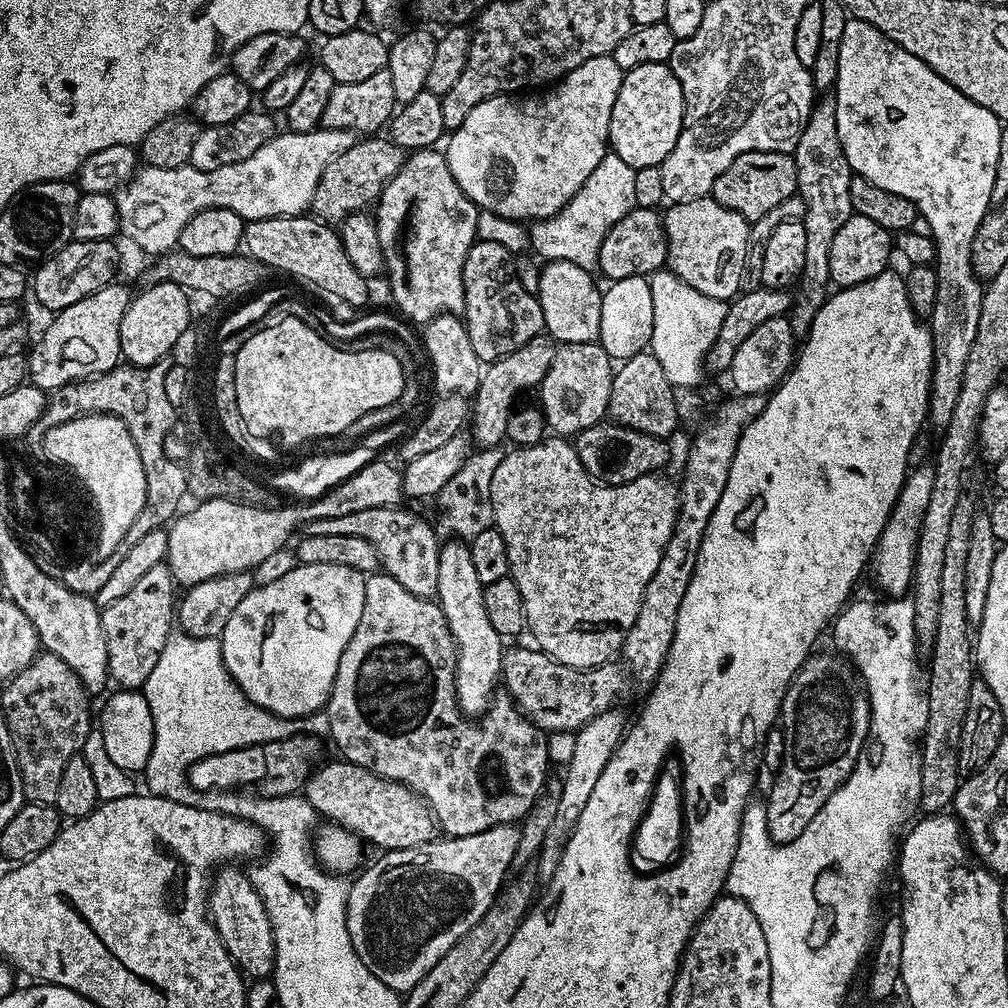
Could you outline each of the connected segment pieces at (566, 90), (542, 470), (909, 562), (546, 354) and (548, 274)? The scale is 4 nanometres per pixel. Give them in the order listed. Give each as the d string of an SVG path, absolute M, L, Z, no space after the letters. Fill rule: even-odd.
M612 55L595 56L539 94L505 94L478 102L478 106L466 114L466 122L455 128L446 140L446 155L454 182L458 182L466 198L476 203L477 209L514 221L549 220L582 190L586 178L594 174L594 166L598 166L609 151L610 110L614 110L614 98L618 98L624 74L625 69L614 62Z
M545 438L525 448L513 447L511 451L504 455L501 464L494 470L493 480L490 482L490 495L493 498L494 526L506 542L508 570L512 581L518 586L518 594L522 594L527 631L529 633L532 631L539 651L553 656L558 662L571 668L599 668L609 663L615 657L612 656L615 652L617 655L623 649L626 634L630 634L630 626L634 626L638 618L638 610L642 606L646 586L650 578L654 578L654 570L658 570L658 562L662 562L664 547L666 542L670 542L670 534L676 525L680 509L680 485L675 479L671 480L670 477L664 476L665 474L643 476L625 484L601 484L584 469L575 447L564 438Z
M925 462L920 468L912 468L904 479L902 490L894 502L890 518L882 530L870 561L870 572L876 575L876 584L885 592L883 594L885 597L903 597L913 587L916 571L916 543L920 537L920 527L922 518L926 514L926 506L930 506L930 493L933 490L934 470L931 463Z
M547 335L535 336L526 346L514 350L501 360L493 360L483 369L480 385L476 387L474 399L470 404L470 436L481 449L503 445L506 440L506 418L517 403L516 395L527 388L535 389L542 382L550 362L554 360L557 345ZM472 428L472 432L471 432ZM476 439L476 440L475 440Z
M565 260L547 261L542 267L536 295L542 306L545 331L557 343L595 343L601 332L601 298L603 291L584 267Z

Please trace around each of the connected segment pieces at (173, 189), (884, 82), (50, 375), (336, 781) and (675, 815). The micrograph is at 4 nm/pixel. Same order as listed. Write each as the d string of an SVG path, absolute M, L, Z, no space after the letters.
M323 126L316 129L315 132L290 132L281 131L279 134L272 136L262 146L258 146L258 150L254 150L254 154L250 154L250 158L246 158L242 162L234 162L230 166L218 166L218 170L198 170L191 166L183 168L175 168L174 170L158 170L147 166L141 167L136 175L115 193L116 205L118 206L118 218L120 219L120 232L128 235L138 247L144 252L149 252L152 258L159 257L161 254L167 254L179 245L180 235L186 226L186 222L190 222L190 218L194 218L194 214L198 214L202 210L210 210L211 208L225 208L226 210L234 210L234 214L238 214L245 222L253 220L265 220L266 218L274 218L275 216L298 216L307 213L312 206L314 198L314 190L318 186L318 182L322 178L322 170L326 170L326 166L338 154L342 154L346 150L350 150L350 146L354 146L358 136L355 132L347 132L346 130L334 130L333 128L325 128Z
M849 19L846 30L842 34L842 46L838 50L838 78L834 89L834 99L836 101L836 117L838 118L838 138L853 173L874 182L874 186L882 186L882 190L890 190L890 194L902 194L902 198L910 198L910 202L914 202L919 219L928 225L931 238L936 244L934 267L938 278L938 298L934 302L930 317L932 386L928 390L928 420L936 427L936 430L942 430L950 422L950 416L954 414L954 406L958 406L958 390L962 390L962 374L966 374L966 358L970 355L970 346L978 334L978 317L982 314L985 285L977 279L972 271L972 243L974 234L978 234L978 226L993 207L991 191L994 189L996 167L998 166L1002 122L997 116L990 114L990 110L978 106L978 102L966 98L966 94L962 94L954 86L950 86L950 82L943 80L938 74L934 74L934 70L930 70L930 66L926 66L926 62L922 62L918 58L914 58L914 54L902 50L902 46L898 46L893 40L883 36L874 26L854 19Z
M110 283L51 317L48 329L41 334L32 352L27 353L28 380L34 387L51 394L55 388L75 380L87 380L89 376L101 376L121 363L120 323L130 303L130 291L120 283Z
M336 758L333 764L321 763L302 789L317 817L347 828L363 841L393 852L422 846L437 839L438 825L427 802L405 784L382 778L357 764Z
M664 756L656 772L660 776L652 776L656 784L649 786L648 796L640 804L640 816L636 816L632 832L628 832L628 844L624 844L624 864L628 864L628 872L636 880L656 880L656 876L665 876L680 868L692 840L692 827L688 824L688 772L672 756Z

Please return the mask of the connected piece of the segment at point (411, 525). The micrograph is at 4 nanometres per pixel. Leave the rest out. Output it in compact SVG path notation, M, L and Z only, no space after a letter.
M389 506L357 510L342 518L322 518L306 525L307 535L350 534L353 538L366 538L380 559L380 568L394 577L410 594L425 598L435 597L438 590L438 562L441 541L436 540L437 529L432 529L416 512L405 506Z

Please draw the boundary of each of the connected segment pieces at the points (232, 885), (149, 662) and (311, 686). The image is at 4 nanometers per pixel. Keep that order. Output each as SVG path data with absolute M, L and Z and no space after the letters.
M224 866L215 873L209 889L209 919L237 967L249 979L267 979L275 971L274 930L264 900L253 886L251 877L236 868L239 867Z
M167 563L153 566L133 588L118 602L106 606L100 613L102 630L106 634L106 650L108 651L108 674L121 689L143 689L146 678L150 678L150 670L158 666L158 658L164 652L168 637L174 632L174 605L178 600L178 588L172 578L172 571Z
M297 563L296 568L290 570L290 574L282 574L282 578L278 578L275 582L253 587L252 592L246 594L246 598L242 598L242 602L238 602L238 606L234 606L234 614L230 614L230 622L226 622L222 634L218 637L220 653L224 659L226 670L232 675L233 682L244 691L246 698L250 698L250 702L254 702L267 712L272 712L278 718L284 719L285 716L288 720L294 719L295 716L308 716L311 712L318 711L319 708L321 711L327 705L328 696L332 692L334 674L338 670L338 662L342 658L342 650L346 650L346 642L350 642L350 638L358 626L358 618L362 618L362 602L366 598L365 579L365 573L350 570L350 566L310 566Z

